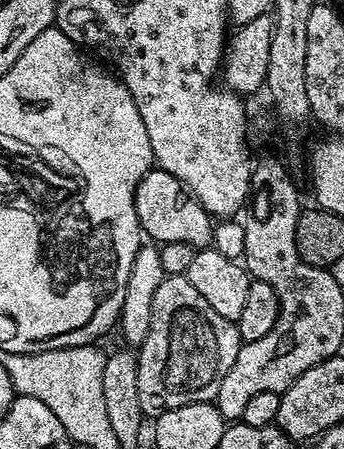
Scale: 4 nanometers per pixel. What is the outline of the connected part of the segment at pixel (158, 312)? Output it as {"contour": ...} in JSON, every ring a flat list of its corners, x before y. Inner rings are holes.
{"contour":[[172,274,160,284,160,288,156,288,156,296,152,299,152,324,148,324,148,336,140,349,137,351,138,356,138,379,140,380,140,408,143,415,147,419,153,420,158,415,168,412,172,408,180,408,184,404,196,404,197,402,214,402,220,392,220,380,224,380,224,376,228,376,228,368,232,368,232,364,238,355,240,339,238,336,237,325,228,320,224,320,224,316,220,316,212,307,208,305,208,300,204,300,204,296,200,296,200,292,196,292,196,288,192,288,192,284,188,284,185,274]]}

